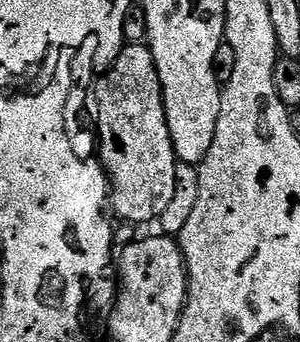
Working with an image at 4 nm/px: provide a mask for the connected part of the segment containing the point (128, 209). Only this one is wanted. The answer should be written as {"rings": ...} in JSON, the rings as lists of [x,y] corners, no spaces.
{"rings":[[[145,42],[126,45],[114,57],[114,64],[94,89],[96,155],[112,192],[112,211],[130,223],[150,223],[173,205],[180,164],[168,133],[162,86],[149,46]]]}

